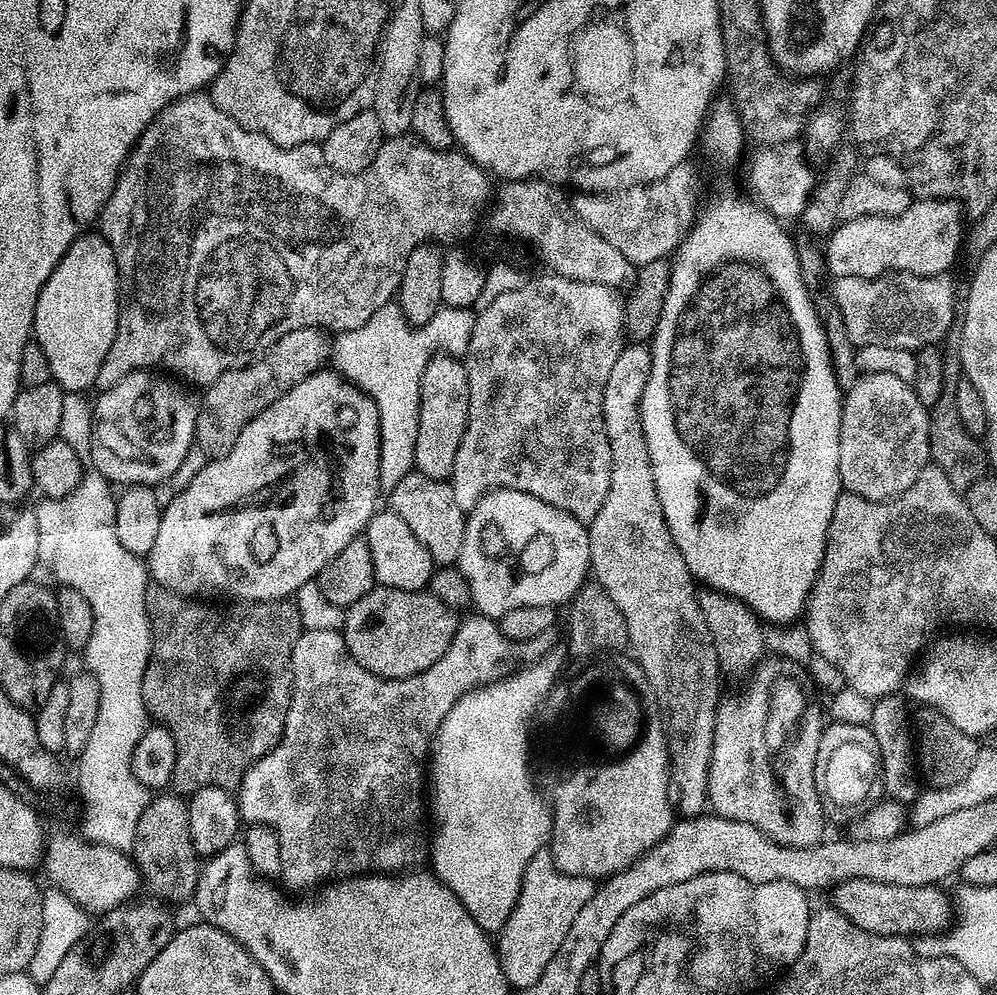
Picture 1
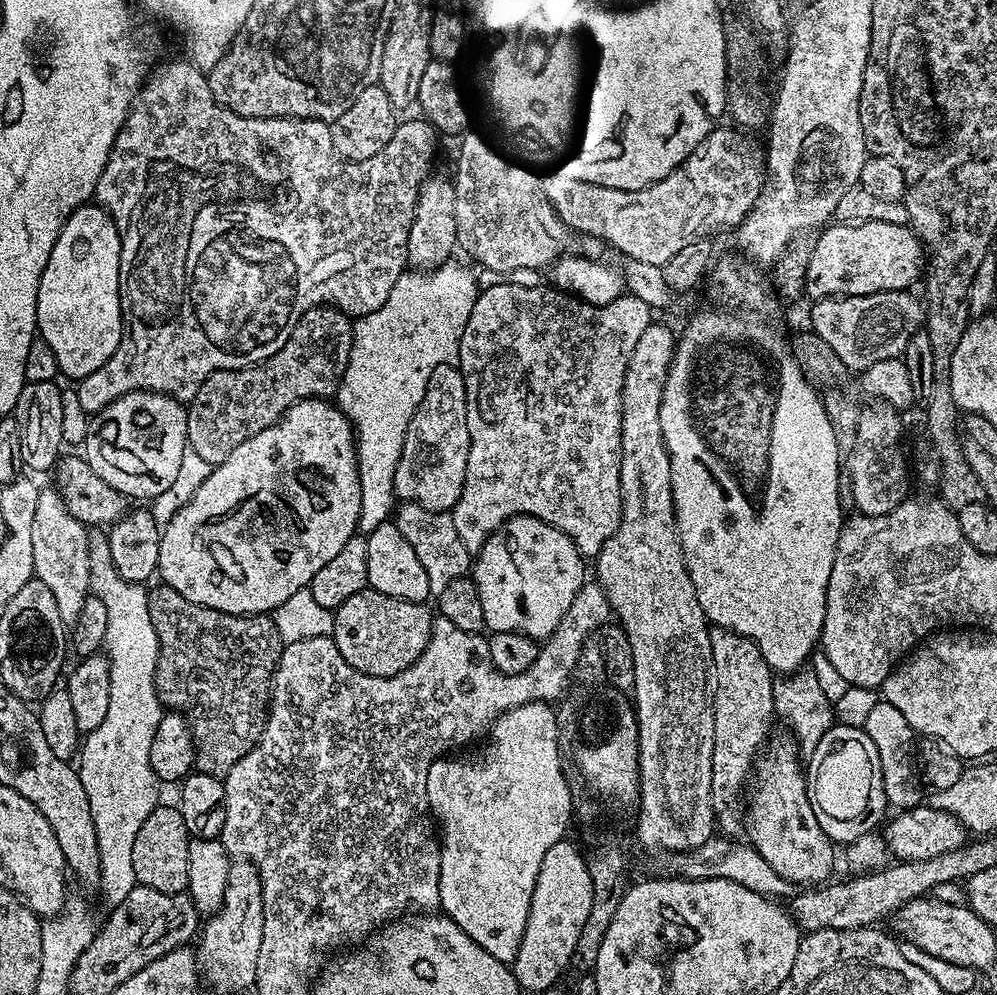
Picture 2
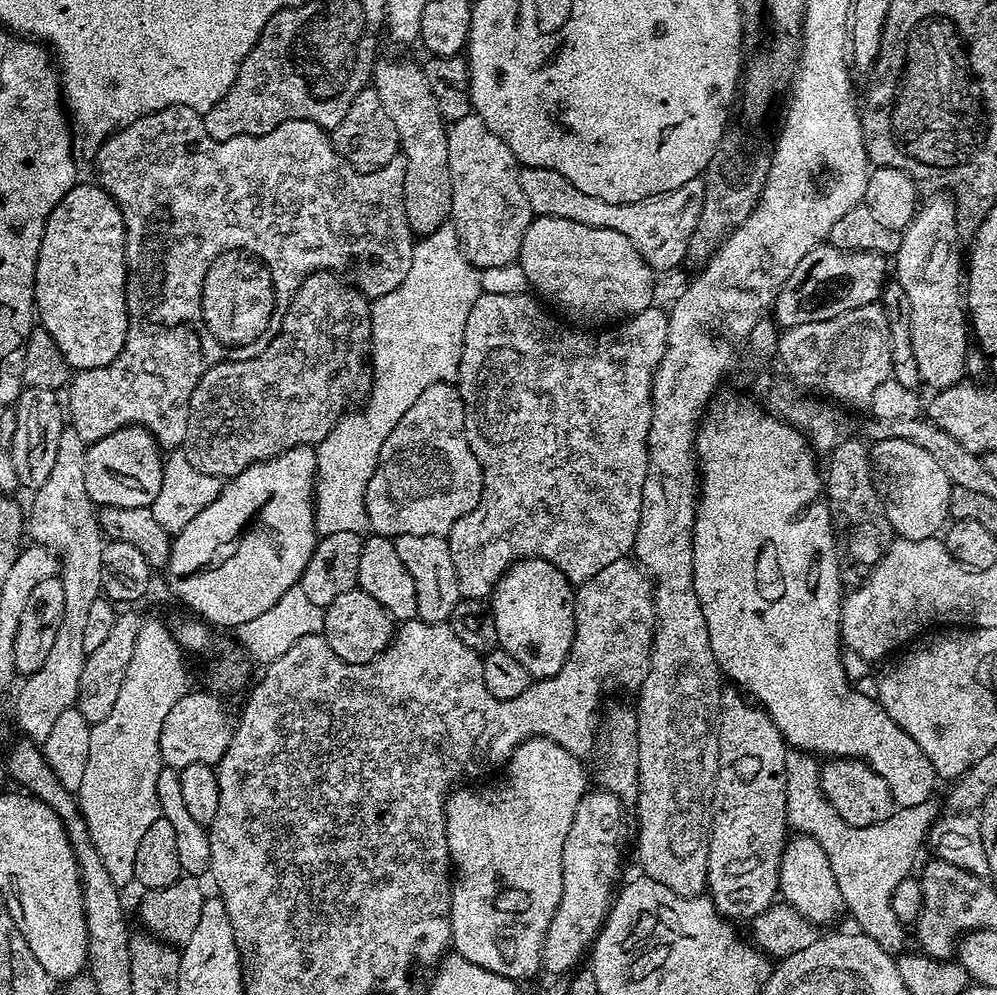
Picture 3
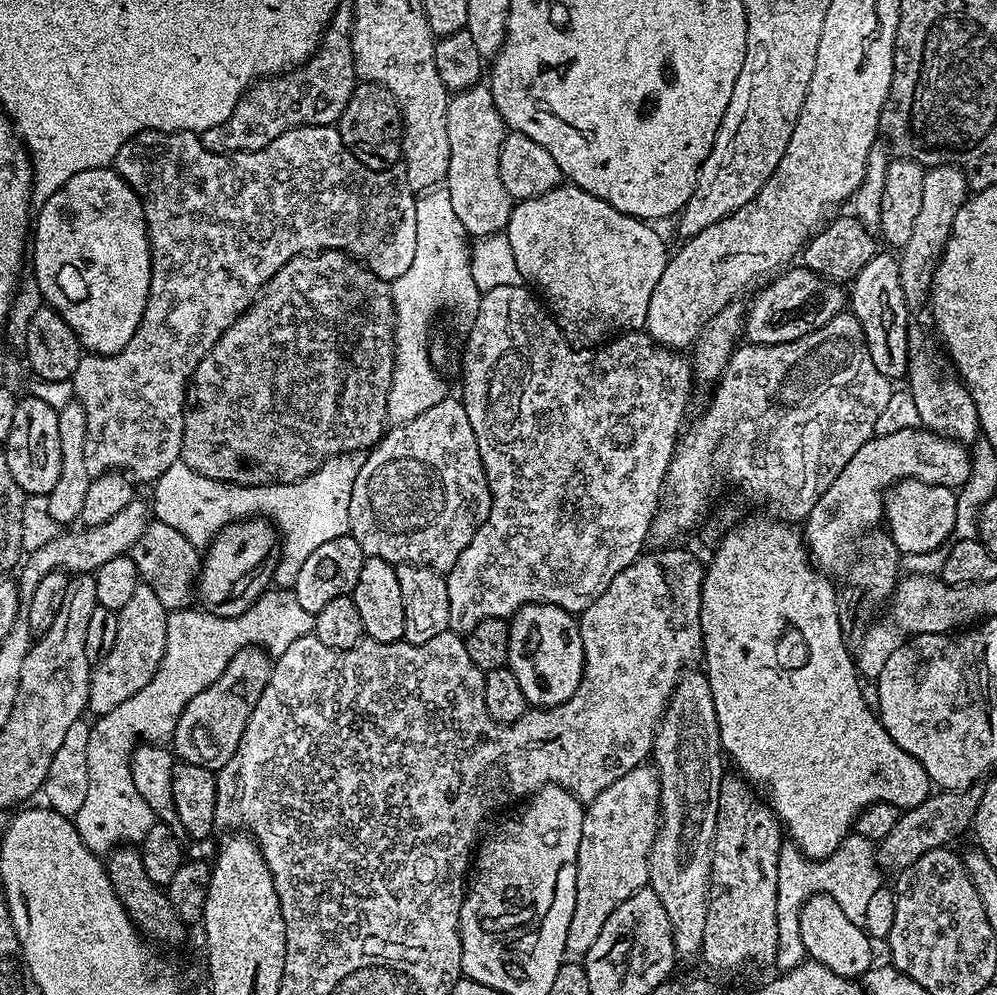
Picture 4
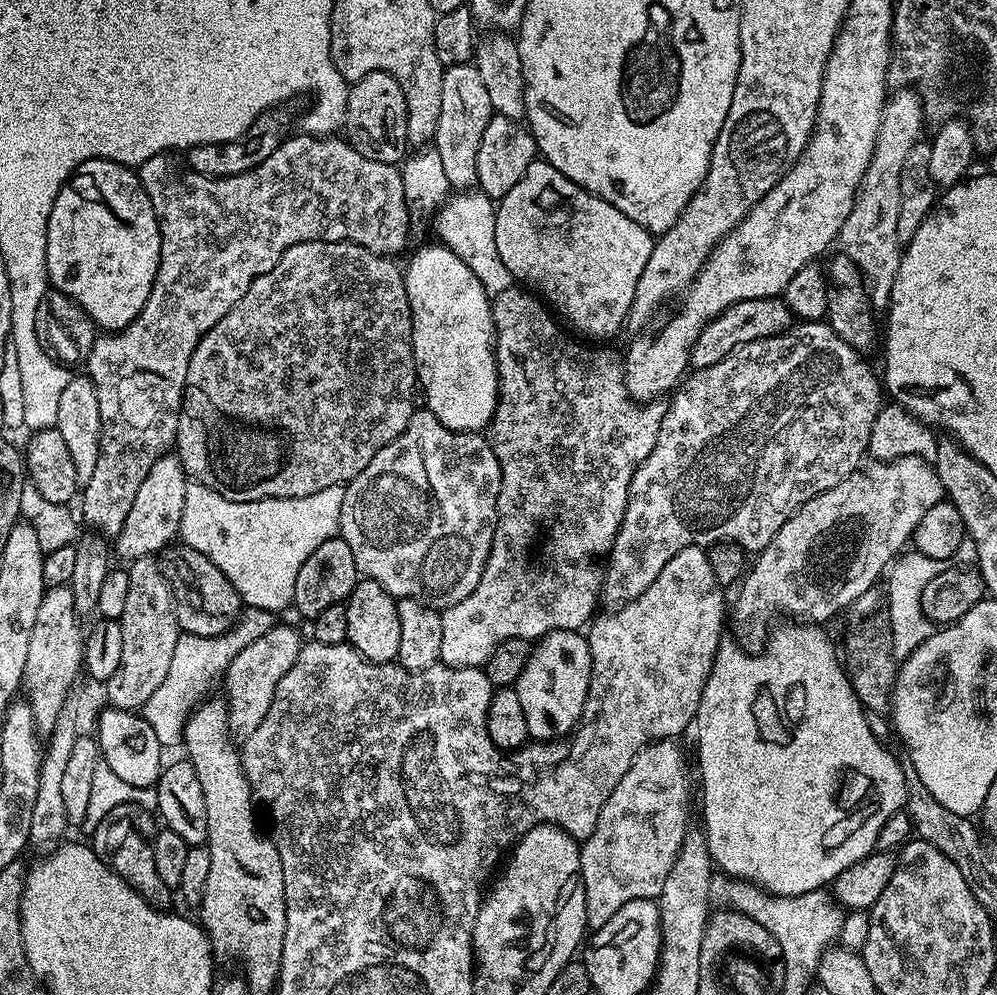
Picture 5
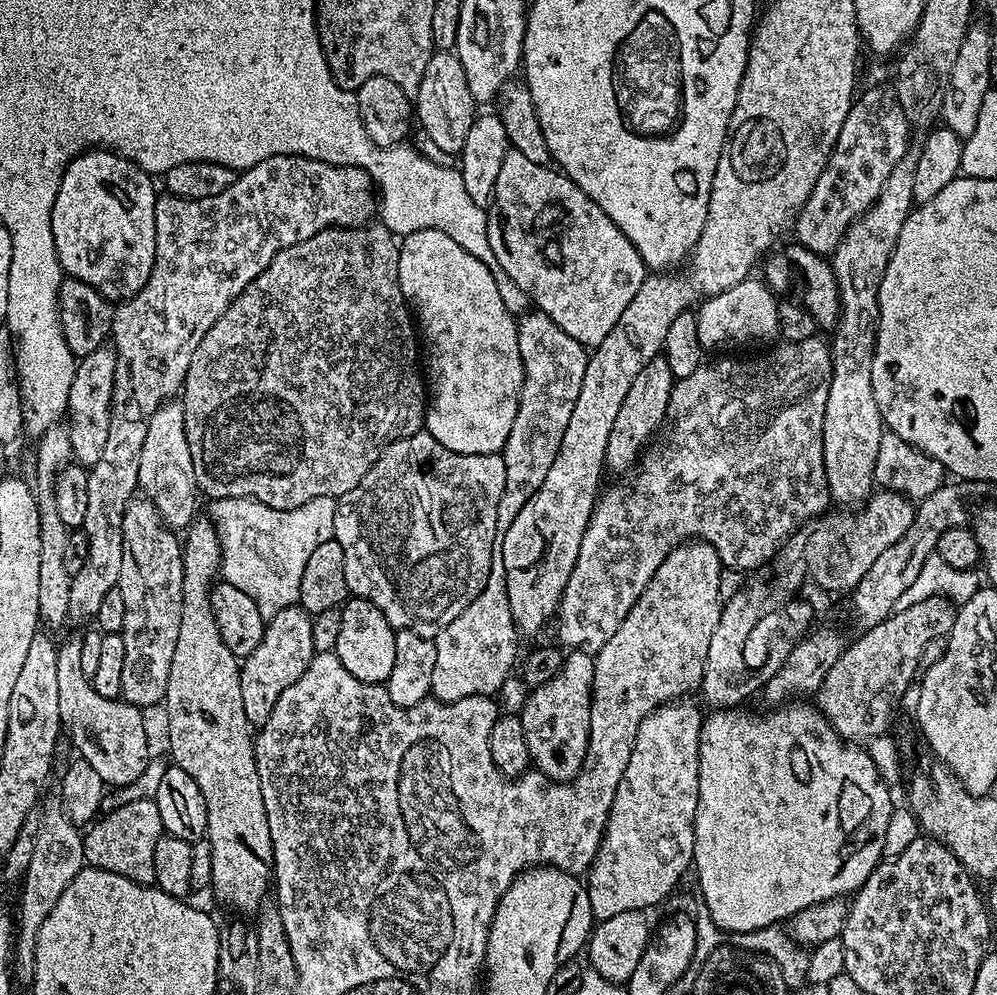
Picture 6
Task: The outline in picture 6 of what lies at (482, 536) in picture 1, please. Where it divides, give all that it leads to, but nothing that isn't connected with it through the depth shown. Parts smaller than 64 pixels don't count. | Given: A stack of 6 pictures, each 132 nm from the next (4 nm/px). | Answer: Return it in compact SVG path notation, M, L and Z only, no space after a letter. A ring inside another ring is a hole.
M572 650L564 657L560 673L550 682L531 689L518 715L526 734L526 746L532 755L532 764L558 784L576 779L584 767L590 738L590 710L592 683L596 677L595 659L587 651Z

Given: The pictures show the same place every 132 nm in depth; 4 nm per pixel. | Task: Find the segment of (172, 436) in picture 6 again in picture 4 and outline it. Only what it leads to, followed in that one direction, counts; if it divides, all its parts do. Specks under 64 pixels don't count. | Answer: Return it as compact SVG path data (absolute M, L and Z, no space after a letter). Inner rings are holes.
M133 498L121 512L114 514L114 518L102 522L96 528L84 528L79 530L80 532L65 531L63 534L59 534L52 541L47 542L46 546L31 552L23 561L22 567L19 569L20 576L18 575L21 601L26 602L32 597L34 586L38 586L38 582L42 582L42 578L46 578L46 574L57 570L79 570L84 574L92 574L102 566L102 562L110 562L110 558L118 558L131 553L134 542L138 542L138 538L142 538L149 523L149 505L145 501L143 504L140 498Z

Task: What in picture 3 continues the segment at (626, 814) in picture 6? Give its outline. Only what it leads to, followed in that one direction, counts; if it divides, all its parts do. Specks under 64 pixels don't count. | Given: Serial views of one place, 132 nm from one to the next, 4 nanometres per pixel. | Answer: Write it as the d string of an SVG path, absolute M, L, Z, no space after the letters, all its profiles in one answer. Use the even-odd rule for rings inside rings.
M585 791L578 802L574 822L570 822L570 834L566 834L566 846L562 846L562 898L550 922L550 930L546 930L542 961L545 973L571 973L583 956L585 959L586 953L596 943L596 935L603 928L614 899L616 875L620 872L620 848L616 845L620 832L616 827L620 824L622 805L614 794L595 791Z

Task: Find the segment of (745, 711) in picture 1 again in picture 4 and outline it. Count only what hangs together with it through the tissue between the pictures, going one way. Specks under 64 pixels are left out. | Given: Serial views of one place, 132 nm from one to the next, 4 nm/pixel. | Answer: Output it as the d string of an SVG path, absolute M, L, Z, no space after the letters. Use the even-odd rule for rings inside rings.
M823 894L811 896L800 911L800 929L807 959L817 960L822 966L834 970L834 974L860 978L873 967L873 941L861 925L850 922L850 918L846 918L842 906L838 906L834 898Z

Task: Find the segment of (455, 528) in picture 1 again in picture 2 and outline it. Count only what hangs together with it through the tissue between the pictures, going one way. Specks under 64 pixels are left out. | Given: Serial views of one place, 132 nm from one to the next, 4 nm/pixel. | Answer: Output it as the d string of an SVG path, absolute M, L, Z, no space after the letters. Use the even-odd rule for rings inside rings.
M401 503L394 512L394 522L398 530L402 530L406 542L418 554L418 562L426 569L426 578L430 582L433 594L439 594L454 582L454 578L469 575L474 564L473 553L466 550L462 538L458 538L458 530L454 530L454 522L447 512L431 512L417 504Z

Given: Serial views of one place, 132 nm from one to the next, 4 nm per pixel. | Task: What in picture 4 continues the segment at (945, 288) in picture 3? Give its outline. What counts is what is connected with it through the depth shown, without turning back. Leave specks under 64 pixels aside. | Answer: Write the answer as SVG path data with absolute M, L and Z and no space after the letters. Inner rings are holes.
M940 164L936 168L928 168L922 178L922 207L918 214L918 219L914 221L914 231L910 233L910 242L906 242L904 248L899 249L898 259L900 261L900 277L902 278L902 290L908 299L909 309L925 307L930 296L932 286L932 274L936 270L940 255L944 253L946 242L950 238L950 230L954 226L954 214L964 205L965 200L970 195L970 189L964 172L960 168L955 168L953 164ZM913 327L909 331L906 390L914 398L914 406L918 406L921 425L929 432L936 432L949 440L972 442L980 432L976 403L947 355L941 354L937 345L933 344L928 344L922 329Z

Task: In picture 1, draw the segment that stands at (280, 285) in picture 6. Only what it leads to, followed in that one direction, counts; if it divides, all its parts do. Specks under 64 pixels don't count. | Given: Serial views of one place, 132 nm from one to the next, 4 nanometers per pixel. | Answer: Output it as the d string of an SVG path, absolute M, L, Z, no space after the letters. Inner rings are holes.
M299 328L282 334L282 338L268 345L266 351L257 355L251 364L229 368L203 389L204 397L199 397L195 447L201 448L208 458L230 454L234 442L238 442L249 422L258 418L258 414L262 414L262 410L269 408L275 400L282 398L282 394L298 386L298 382L321 371L329 360L330 340L325 329Z

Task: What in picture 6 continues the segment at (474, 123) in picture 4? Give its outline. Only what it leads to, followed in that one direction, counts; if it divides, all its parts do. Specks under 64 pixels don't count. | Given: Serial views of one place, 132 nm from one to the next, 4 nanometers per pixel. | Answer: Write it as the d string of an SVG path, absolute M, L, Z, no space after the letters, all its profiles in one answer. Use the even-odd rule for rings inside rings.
M433 51L430 62L426 66L426 74L422 74L422 82L418 86L418 94L414 98L414 116L419 127L442 150L459 154L466 142L466 134L470 134L470 126L478 115L476 99L470 94L470 82L466 82L466 70L462 70L462 62L455 51Z

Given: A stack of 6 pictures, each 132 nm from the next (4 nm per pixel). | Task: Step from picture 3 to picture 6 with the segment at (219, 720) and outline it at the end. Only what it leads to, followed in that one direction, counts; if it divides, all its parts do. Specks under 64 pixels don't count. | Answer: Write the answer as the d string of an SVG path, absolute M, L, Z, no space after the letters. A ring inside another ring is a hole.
M299 603L286 606L286 610L278 610L278 614L265 623L264 640L258 650L243 657L240 665L242 706L246 706L249 724L259 726L266 722L266 718L270 718L274 702L282 698L282 690L286 690L286 686L294 686L294 682L306 674L306 666L310 666L315 655L312 616L309 612L301 608Z

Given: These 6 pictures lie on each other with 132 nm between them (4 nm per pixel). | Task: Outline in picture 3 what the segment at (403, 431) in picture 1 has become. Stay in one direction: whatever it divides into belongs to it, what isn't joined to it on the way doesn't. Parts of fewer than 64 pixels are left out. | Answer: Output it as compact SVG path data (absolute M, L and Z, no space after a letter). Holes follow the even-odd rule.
M446 223L413 243L410 271L402 278L402 286L371 301L370 387L364 409L341 416L330 434L315 445L314 519L320 536L369 531L364 499L382 446L390 430L398 426L398 418L414 406L426 386L459 377L466 318L481 291L480 272L466 258L455 227Z

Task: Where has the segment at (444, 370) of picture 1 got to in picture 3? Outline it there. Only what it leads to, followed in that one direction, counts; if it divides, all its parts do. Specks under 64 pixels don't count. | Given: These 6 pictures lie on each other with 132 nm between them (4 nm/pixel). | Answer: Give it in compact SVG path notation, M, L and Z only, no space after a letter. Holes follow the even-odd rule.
M455 383L426 386L414 406L398 418L398 426L390 430L390 438L380 451L378 466L366 486L368 527L375 535L395 538L402 534L430 534L447 537L448 532L470 510L478 506L484 489L484 467L474 458L466 442L464 403Z

